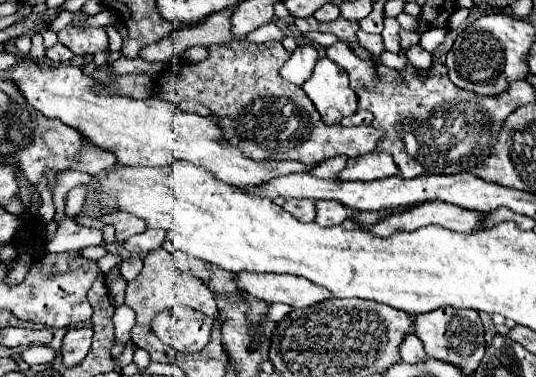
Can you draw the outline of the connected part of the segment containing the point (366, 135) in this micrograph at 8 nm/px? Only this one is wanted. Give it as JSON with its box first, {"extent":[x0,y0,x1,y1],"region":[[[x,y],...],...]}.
{"extent":[161,41,383,165],"region":[[[233,41],[229,45],[211,45],[209,57],[199,63],[177,63],[169,65],[161,73],[161,97],[171,101],[171,95],[187,95],[185,99],[195,99],[197,103],[203,103],[211,109],[211,113],[221,121],[221,127],[225,129],[225,137],[233,141],[233,145],[241,145],[249,157],[255,161],[261,159],[293,159],[293,161],[305,161],[307,165],[317,165],[329,157],[347,155],[357,157],[375,151],[379,139],[383,137],[381,129],[375,127],[327,127],[311,99],[303,93],[301,87],[287,83],[281,79],[279,69],[281,65],[291,57],[283,49],[279,41],[267,41],[267,43],[247,43],[247,41]]]}

